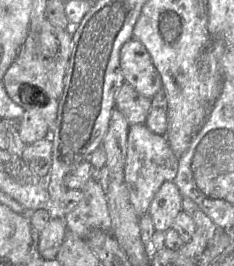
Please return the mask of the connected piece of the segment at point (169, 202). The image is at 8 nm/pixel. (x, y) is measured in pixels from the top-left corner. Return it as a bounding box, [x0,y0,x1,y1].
[148,181,182,232]

